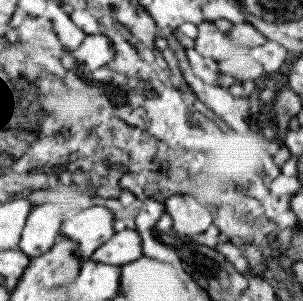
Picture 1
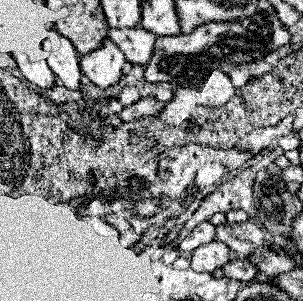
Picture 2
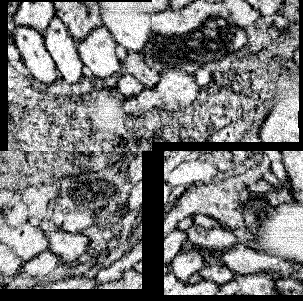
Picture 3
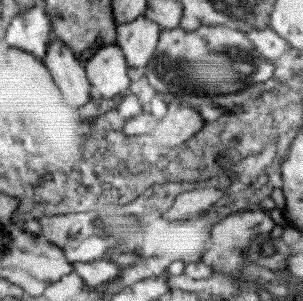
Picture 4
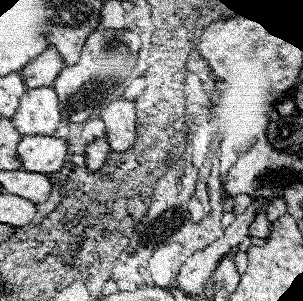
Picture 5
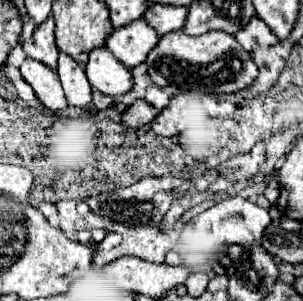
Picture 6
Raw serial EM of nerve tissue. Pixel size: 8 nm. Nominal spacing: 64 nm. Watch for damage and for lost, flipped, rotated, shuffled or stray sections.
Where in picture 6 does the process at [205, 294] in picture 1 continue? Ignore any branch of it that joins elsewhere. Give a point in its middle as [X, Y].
[213, 64]

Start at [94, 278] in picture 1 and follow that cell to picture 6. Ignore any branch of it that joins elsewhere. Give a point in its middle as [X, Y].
[126, 5]

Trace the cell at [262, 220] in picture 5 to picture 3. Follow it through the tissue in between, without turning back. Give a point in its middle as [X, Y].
[186, 263]

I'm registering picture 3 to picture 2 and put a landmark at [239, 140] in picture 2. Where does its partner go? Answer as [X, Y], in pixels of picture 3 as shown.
[203, 136]

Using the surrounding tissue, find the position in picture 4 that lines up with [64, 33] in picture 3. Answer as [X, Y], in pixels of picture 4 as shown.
[65, 50]

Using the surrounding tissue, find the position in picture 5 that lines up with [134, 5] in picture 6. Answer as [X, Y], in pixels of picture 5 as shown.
[18, 84]

